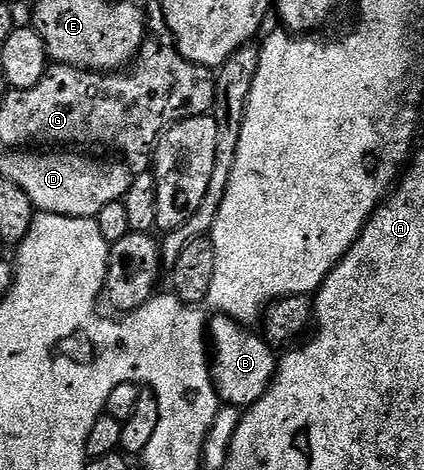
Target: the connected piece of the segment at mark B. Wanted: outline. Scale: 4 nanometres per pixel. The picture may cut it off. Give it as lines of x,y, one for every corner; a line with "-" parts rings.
224,313
210,318
209,335
215,341
211,370
214,387
222,404
236,409
253,406
265,395
266,389
276,375
277,355
274,348
262,336
251,335
242,324

